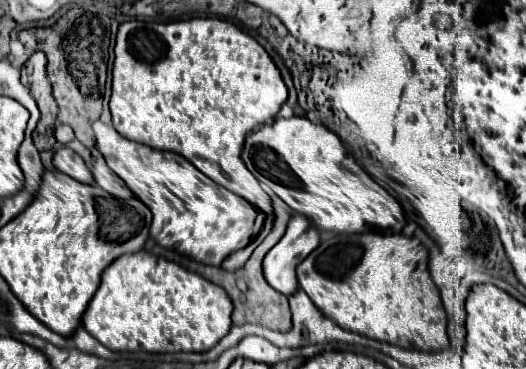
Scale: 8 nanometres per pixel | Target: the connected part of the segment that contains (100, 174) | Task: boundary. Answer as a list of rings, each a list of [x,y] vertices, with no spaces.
[[[101,157],[95,160],[95,164],[91,167],[91,174],[93,174],[97,186],[107,190],[111,196],[115,196],[119,200],[127,200],[127,198],[133,196],[126,184],[123,184],[119,180],[119,176],[107,166],[104,158]]]

